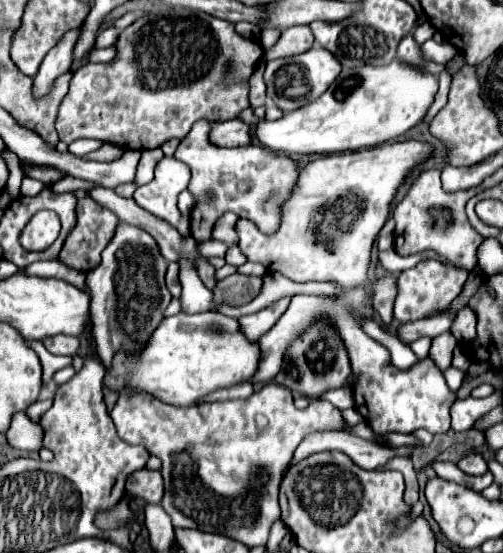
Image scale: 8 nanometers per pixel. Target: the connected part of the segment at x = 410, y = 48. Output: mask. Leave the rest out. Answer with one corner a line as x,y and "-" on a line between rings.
413,28
407,36
401,38
401,42
399,42
399,46
397,46
397,58
399,58
399,60
409,60
411,64
423,66
423,68
427,68
427,70
431,70
431,72
435,72
435,74
439,74
441,70
445,70
445,64
437,64
437,62
427,60
427,58
423,56
421,44
415,42
413,32
415,32
415,28

